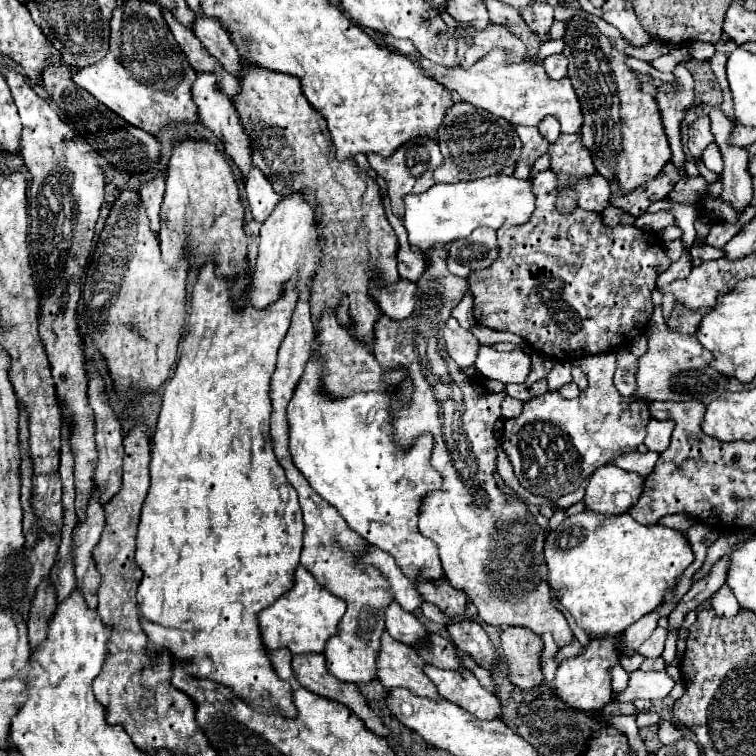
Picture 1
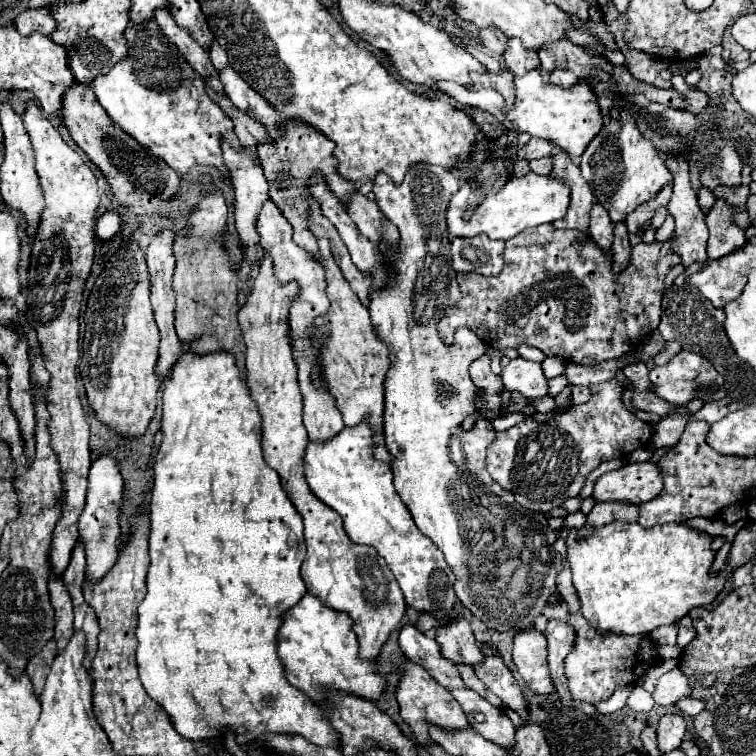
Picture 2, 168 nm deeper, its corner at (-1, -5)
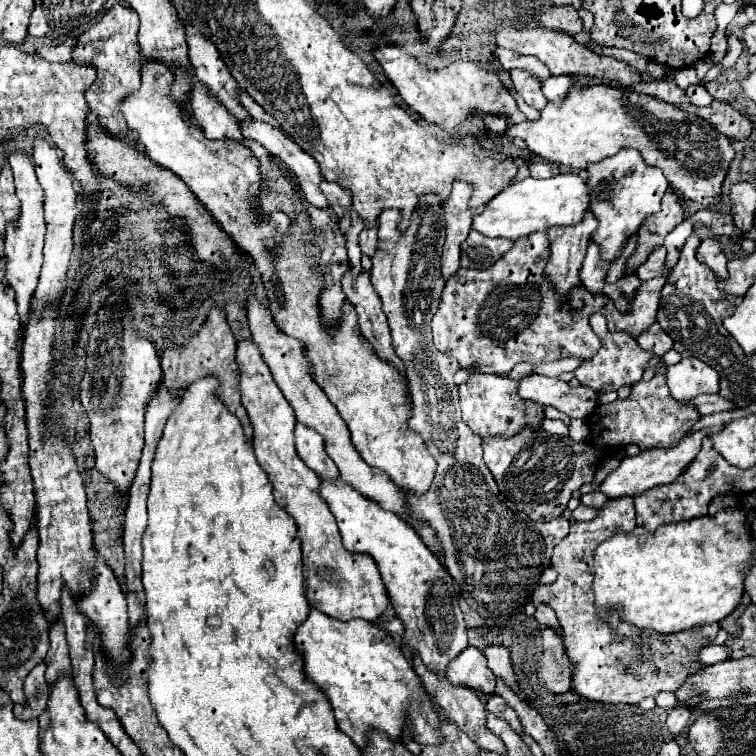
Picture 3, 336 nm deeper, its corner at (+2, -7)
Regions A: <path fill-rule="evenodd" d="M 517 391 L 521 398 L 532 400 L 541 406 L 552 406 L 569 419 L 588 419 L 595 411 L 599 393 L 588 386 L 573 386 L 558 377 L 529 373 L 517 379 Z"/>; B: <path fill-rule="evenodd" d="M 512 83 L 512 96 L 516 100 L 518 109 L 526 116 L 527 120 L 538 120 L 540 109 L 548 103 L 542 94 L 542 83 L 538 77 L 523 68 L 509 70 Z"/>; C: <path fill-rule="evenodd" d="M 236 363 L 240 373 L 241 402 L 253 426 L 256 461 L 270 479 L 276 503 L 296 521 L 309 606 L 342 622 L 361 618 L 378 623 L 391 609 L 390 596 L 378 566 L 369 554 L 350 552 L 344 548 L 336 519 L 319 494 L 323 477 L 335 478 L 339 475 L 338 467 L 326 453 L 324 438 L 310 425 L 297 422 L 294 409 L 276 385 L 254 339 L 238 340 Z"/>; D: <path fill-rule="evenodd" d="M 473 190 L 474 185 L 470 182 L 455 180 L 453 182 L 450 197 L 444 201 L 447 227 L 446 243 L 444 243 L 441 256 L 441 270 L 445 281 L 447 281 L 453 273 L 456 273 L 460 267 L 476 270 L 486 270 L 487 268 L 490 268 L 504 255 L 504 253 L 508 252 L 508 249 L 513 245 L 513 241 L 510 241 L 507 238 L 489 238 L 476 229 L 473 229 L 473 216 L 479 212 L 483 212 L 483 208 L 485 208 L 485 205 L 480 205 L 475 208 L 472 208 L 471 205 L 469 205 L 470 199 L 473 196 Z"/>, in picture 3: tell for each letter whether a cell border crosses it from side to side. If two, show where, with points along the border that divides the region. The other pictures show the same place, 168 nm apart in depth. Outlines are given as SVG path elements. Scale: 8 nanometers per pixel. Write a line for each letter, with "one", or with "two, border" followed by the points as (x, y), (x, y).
A: one
B: two, border (513, 90), (526, 103), (538, 110)
C: two, border (297, 422), (293, 430), (295, 450), (299, 457), (321, 478)
D: two, border (472, 229), (460, 244), (458, 262), (461, 266)

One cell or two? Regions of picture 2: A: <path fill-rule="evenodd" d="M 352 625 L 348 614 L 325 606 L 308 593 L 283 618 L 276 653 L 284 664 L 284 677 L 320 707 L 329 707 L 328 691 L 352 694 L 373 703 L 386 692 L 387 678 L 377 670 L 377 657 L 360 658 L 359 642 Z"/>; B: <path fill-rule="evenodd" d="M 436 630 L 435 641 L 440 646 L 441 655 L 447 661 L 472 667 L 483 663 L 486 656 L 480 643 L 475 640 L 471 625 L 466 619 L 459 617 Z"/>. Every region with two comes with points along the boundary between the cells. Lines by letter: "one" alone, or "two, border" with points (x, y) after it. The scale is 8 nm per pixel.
A: one
B: one

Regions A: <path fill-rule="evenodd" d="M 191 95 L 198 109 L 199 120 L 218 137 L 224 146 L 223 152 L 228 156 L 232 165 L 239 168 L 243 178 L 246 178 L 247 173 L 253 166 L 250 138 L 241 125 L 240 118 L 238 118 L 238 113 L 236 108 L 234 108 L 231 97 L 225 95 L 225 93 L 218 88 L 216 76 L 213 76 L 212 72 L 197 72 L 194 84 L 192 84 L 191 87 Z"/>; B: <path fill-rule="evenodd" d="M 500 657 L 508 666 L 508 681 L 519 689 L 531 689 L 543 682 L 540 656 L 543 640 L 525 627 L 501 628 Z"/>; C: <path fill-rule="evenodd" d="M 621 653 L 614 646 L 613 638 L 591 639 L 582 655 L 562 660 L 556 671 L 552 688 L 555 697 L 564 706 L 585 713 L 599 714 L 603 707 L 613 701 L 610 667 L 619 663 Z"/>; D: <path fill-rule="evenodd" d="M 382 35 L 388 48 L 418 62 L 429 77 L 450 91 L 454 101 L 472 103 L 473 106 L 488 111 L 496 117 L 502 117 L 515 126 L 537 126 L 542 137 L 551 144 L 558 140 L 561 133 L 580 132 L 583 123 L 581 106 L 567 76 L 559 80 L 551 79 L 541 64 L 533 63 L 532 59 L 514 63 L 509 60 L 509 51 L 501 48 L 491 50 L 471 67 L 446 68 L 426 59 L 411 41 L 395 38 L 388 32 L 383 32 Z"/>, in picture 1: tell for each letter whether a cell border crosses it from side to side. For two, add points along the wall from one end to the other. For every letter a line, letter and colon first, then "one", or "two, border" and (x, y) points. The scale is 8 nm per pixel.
A: one
B: one
C: one
D: two, border (537, 126), (546, 115), (553, 115), (560, 125), (561, 132)

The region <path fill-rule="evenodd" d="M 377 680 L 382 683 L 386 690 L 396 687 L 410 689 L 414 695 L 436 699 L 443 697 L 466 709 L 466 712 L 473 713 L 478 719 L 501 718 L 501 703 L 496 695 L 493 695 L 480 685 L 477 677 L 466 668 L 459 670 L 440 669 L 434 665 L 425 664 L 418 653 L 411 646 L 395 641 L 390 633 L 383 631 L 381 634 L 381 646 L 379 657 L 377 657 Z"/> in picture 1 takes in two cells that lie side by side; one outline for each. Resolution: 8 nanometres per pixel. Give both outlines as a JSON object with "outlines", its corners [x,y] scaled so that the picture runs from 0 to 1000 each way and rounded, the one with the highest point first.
{"outlines":[[[[507,835],[499,869],[499,899],[511,913],[524,909],[542,911],[548,919],[577,925],[579,914],[569,897],[561,892],[560,874],[544,854],[522,848],[516,837]]],[[[562,878],[560,888],[573,901],[582,922],[626,943],[632,951],[663,950],[660,925],[640,911],[631,896],[616,884],[593,886]]]]}

